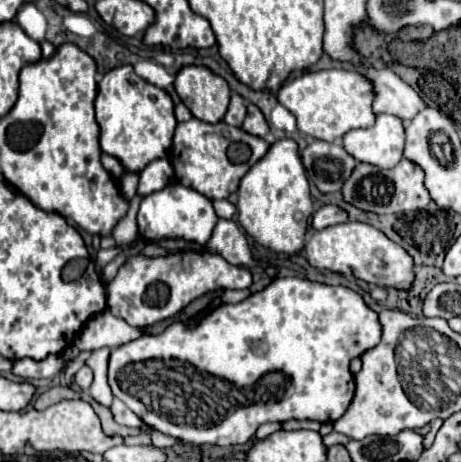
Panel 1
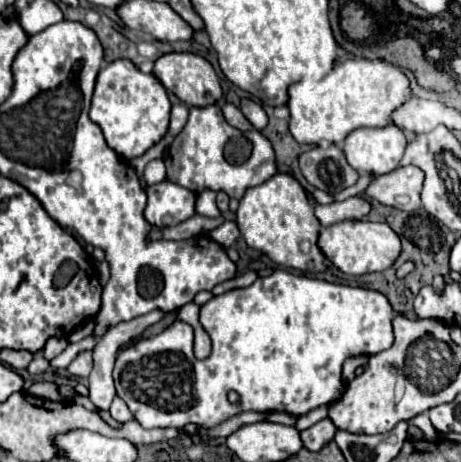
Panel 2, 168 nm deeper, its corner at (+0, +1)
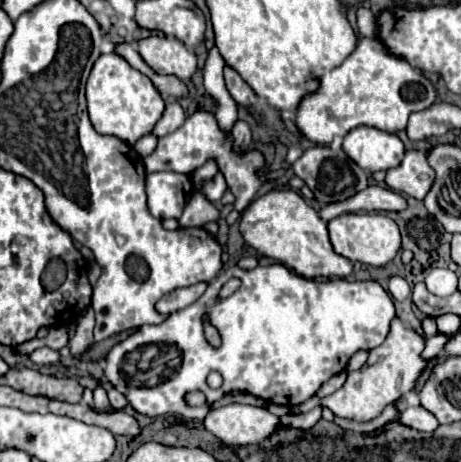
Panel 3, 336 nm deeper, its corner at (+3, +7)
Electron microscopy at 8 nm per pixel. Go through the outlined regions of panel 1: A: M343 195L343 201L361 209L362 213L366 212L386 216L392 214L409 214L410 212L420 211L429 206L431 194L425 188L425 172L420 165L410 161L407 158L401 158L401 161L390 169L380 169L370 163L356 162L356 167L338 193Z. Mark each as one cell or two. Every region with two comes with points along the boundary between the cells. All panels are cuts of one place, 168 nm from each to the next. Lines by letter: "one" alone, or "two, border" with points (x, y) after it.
A: one

